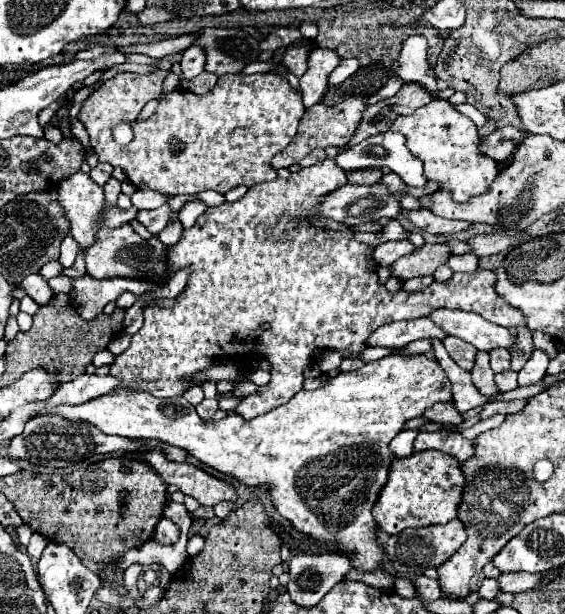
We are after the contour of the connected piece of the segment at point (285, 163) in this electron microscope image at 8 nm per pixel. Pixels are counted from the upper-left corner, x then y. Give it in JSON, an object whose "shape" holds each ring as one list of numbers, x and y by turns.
{"shape":[[349,96,347,100,343,100,337,106,325,106,325,104,311,106,309,110,305,110,305,114,303,114,303,118,299,122,295,138,289,142,289,146,283,152,279,152,271,160,271,166,275,170,279,170,279,168,289,168,293,164,299,164,301,158,305,158,311,150,315,150,319,146,321,148,327,148,327,146,339,146,339,148,343,148,343,146,347,146,347,142,351,140,353,132,357,130,359,122,361,122,361,116,363,116,365,108,367,108,367,102,361,96]]}

